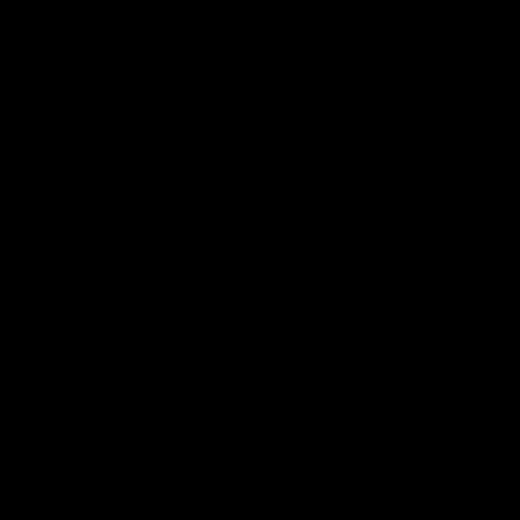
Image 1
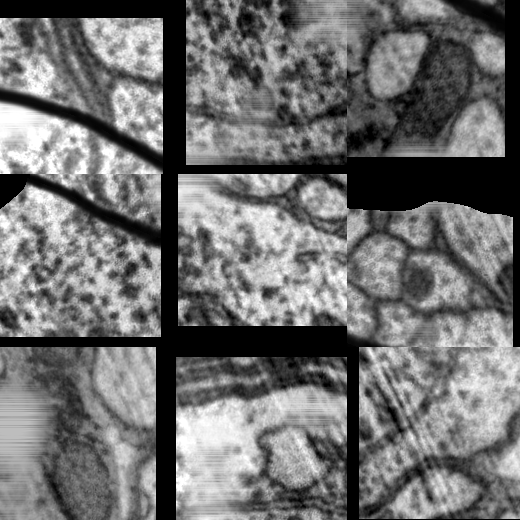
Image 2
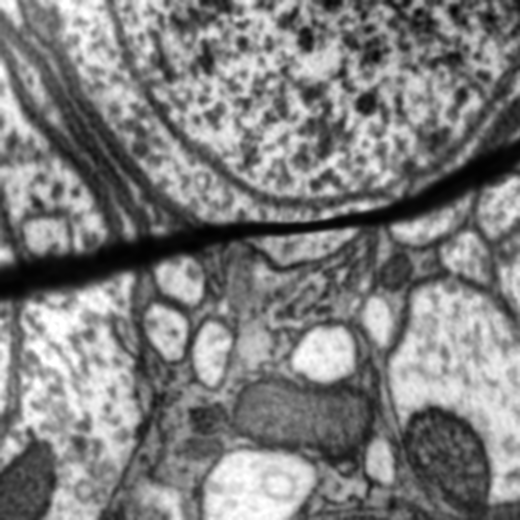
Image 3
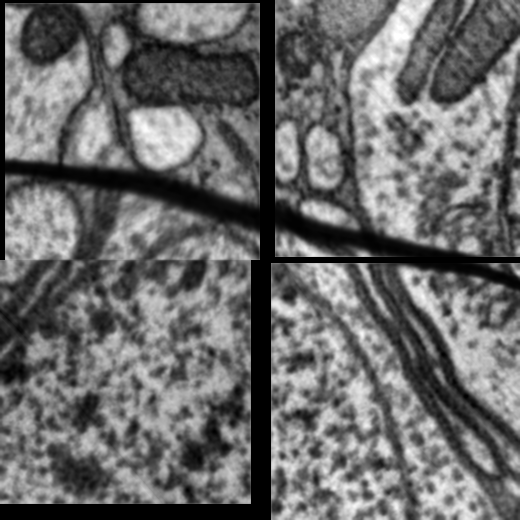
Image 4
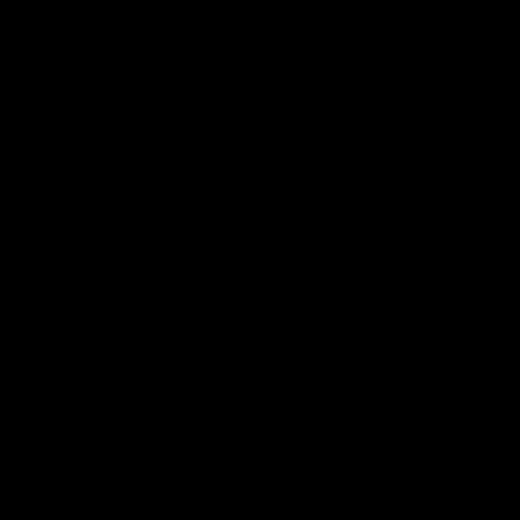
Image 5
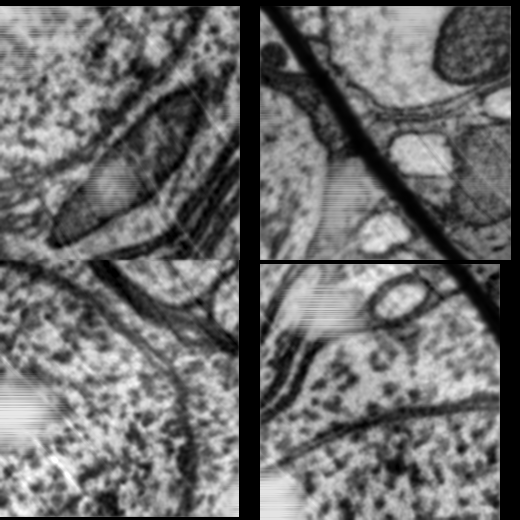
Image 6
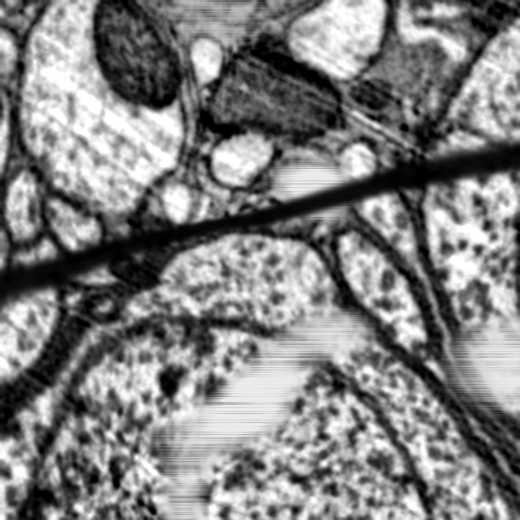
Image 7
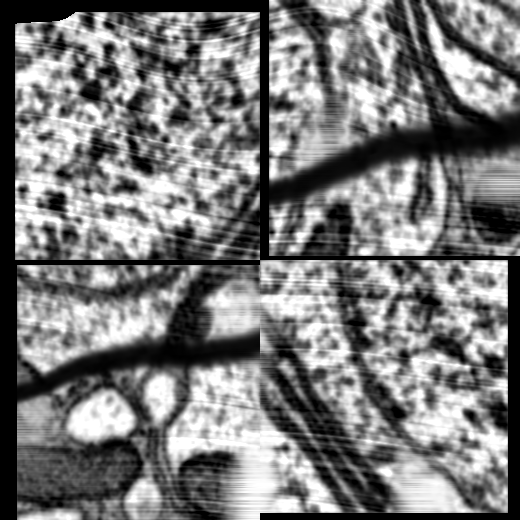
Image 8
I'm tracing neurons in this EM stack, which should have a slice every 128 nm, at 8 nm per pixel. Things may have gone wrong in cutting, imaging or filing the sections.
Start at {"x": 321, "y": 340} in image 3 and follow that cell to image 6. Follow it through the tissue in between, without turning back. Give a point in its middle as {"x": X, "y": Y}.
{"x": 431, "y": 153}

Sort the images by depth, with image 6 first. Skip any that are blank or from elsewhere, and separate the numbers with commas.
6, 7, 3, 8, 2, 4

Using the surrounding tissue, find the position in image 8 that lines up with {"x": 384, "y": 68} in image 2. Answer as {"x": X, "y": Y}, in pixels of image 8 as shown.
{"x": 97, "y": 401}

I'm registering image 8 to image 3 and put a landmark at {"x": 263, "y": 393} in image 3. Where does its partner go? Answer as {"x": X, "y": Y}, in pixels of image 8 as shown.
{"x": 25, "y": 466}

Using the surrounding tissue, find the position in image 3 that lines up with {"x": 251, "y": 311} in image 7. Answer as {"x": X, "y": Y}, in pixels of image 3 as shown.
{"x": 304, "y": 213}

